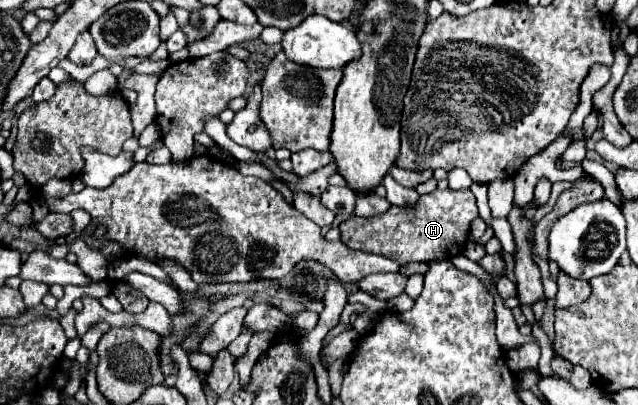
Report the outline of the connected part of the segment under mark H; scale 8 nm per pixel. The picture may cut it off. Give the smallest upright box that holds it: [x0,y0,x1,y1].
[339,188,479,266]

